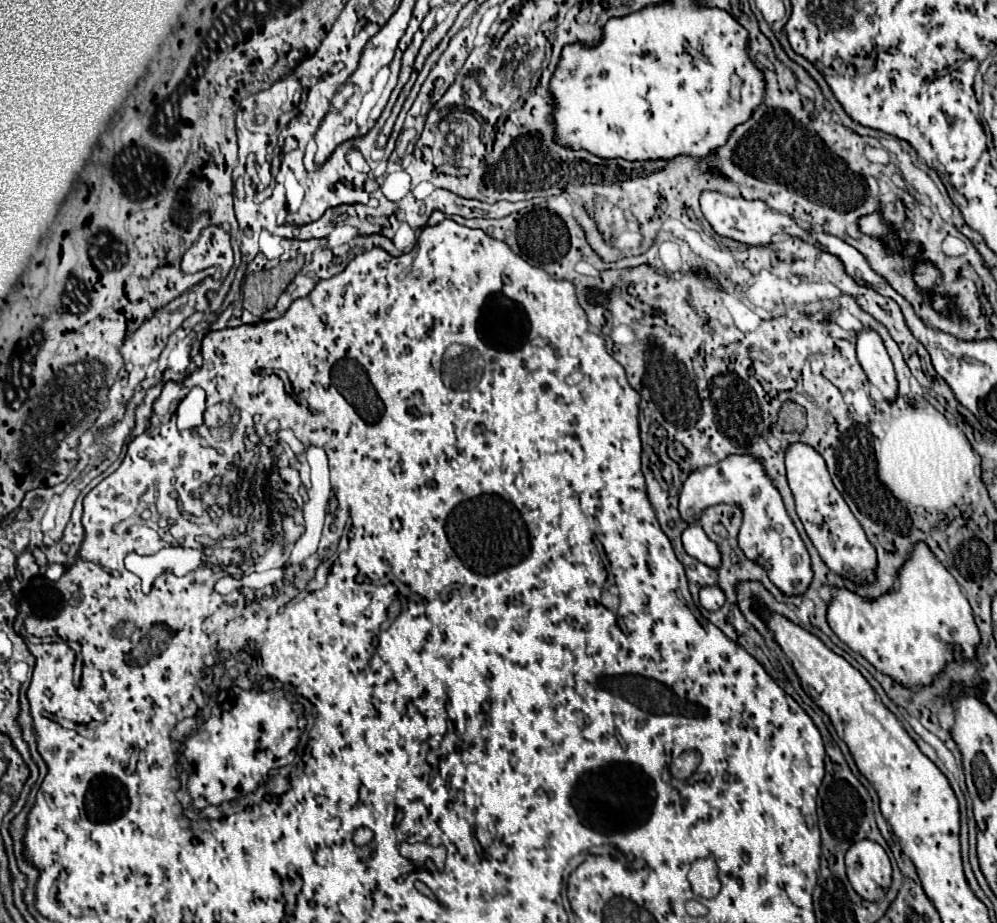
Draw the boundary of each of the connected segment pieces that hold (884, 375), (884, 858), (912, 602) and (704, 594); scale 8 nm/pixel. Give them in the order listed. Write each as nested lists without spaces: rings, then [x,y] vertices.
[[[873,330],[859,332],[857,358],[867,380],[883,392],[883,398],[887,402],[893,402],[897,396],[897,378],[891,358],[887,356],[887,350],[877,332]]]
[[[873,840],[855,842],[845,854],[846,873],[863,900],[881,900],[892,883],[887,852]]]
[[[923,542],[901,566],[899,584],[879,600],[869,602],[845,588],[831,588],[827,620],[839,640],[905,688],[931,686],[953,660],[953,646],[961,648],[963,660],[973,660],[979,646],[979,630],[965,594]]]
[[[705,586],[699,592],[699,602],[705,610],[713,612],[713,608],[719,608],[725,604],[725,592],[721,588],[715,588],[715,586]]]

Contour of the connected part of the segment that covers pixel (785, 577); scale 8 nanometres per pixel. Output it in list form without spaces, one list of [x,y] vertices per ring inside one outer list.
[[[729,456],[719,464],[693,470],[681,488],[679,514],[685,522],[695,522],[705,508],[721,502],[737,504],[743,510],[743,522],[737,534],[737,544],[743,554],[763,566],[769,574],[769,580],[785,596],[805,594],[813,580],[811,558],[803,540],[797,534],[797,528],[785,512],[777,488],[765,474],[761,460],[755,460],[751,456]]]

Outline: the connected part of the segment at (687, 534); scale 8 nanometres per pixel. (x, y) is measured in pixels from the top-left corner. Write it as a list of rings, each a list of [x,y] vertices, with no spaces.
[[[691,524],[683,532],[683,548],[689,556],[695,556],[709,568],[719,568],[719,546],[713,540],[709,540],[709,536],[703,532],[699,524]]]

